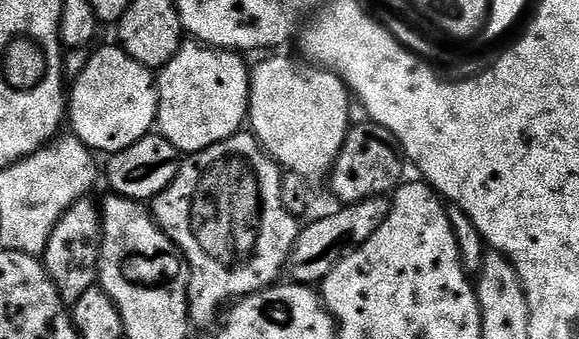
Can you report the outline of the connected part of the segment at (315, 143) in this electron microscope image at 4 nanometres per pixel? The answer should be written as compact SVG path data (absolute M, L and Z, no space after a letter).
M266 60L263 64L253 65L250 74L250 114L248 117L248 128L252 135L258 139L258 143L262 146L262 151L265 152L275 164L281 166L286 172L295 172L296 175L313 182L313 180L320 179L322 175L323 179L323 177L333 169L334 164L338 160L340 150L346 141L346 133L349 132L352 127L349 118L352 97L346 84L334 73L317 66L305 67L306 68L301 68L294 60Z

